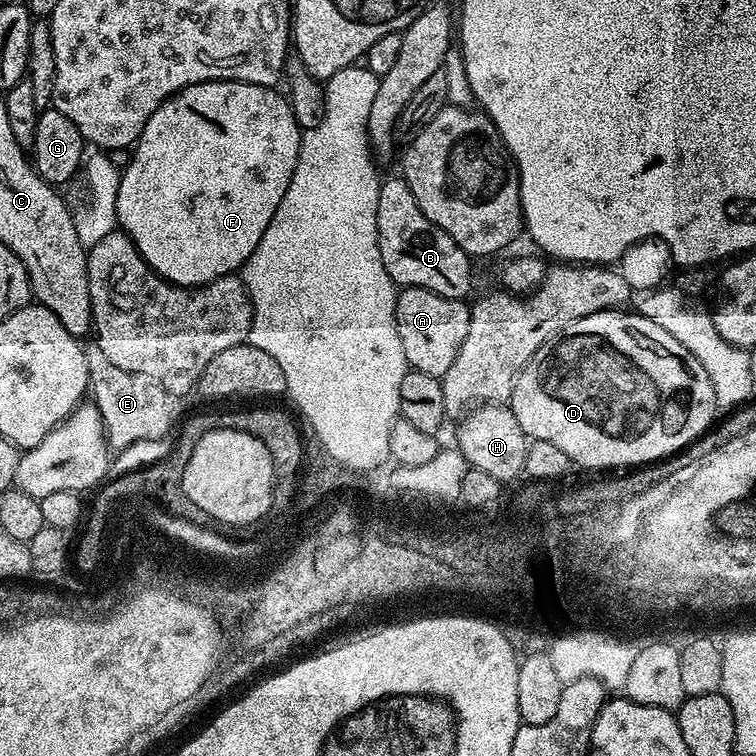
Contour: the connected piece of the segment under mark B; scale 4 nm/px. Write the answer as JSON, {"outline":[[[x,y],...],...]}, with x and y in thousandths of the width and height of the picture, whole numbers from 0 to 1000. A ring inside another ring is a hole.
{"outline":[[[509,237],[500,257],[500,331],[505,336],[505,352],[516,362],[520,376],[534,381],[558,380],[595,397],[615,396],[624,381],[626,345],[614,335],[611,325],[590,310],[574,294],[558,283],[542,246],[532,237]]]}

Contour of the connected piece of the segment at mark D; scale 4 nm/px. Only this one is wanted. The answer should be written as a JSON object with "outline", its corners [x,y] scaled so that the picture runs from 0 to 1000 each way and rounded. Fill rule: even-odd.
{"outline":[[[831,410],[787,413],[775,415],[775,421],[765,421],[765,426],[747,434],[729,455],[714,460],[712,468],[706,468],[706,474],[701,474],[701,479],[693,485],[690,495],[685,495],[683,509],[677,517],[675,538],[680,553],[685,553],[685,563],[690,563],[693,575],[704,582],[728,585],[733,590],[738,590],[738,595],[743,595],[743,601],[749,601],[758,615],[769,614],[772,619],[831,622],[837,616],[865,614],[868,610],[893,603],[901,595],[909,594],[914,582],[923,581],[937,565],[937,569],[943,565],[950,550],[944,511],[939,505],[934,489],[929,489],[929,479],[923,479],[923,474],[918,474],[918,468],[913,468],[913,463],[907,463],[907,458],[902,458],[902,452],[897,452],[897,447],[892,447],[892,442],[876,437],[876,431],[870,426],[847,417],[841,410],[825,411]]]}

